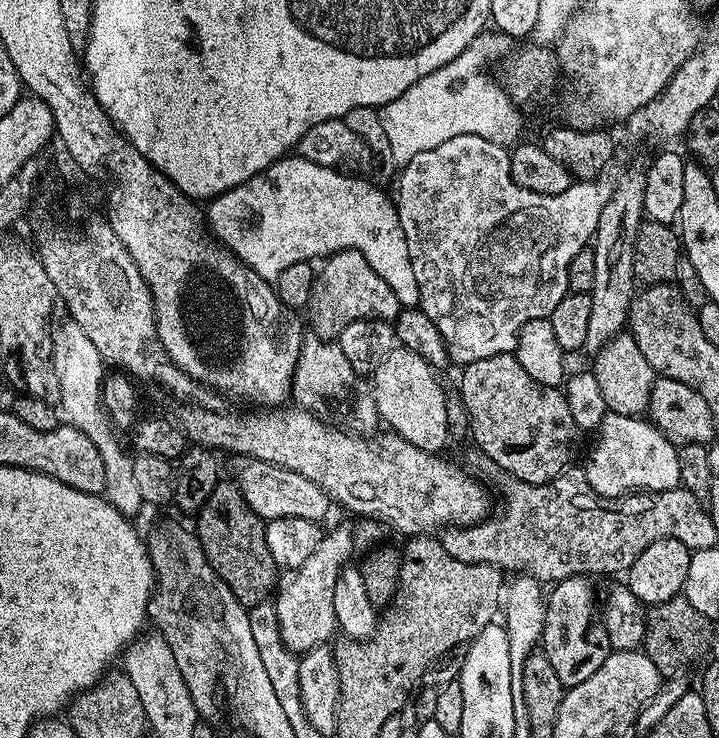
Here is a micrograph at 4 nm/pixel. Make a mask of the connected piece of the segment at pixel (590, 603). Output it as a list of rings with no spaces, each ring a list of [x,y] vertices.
[[[571,576],[557,581],[546,598],[540,648],[565,689],[573,688],[590,678],[612,651],[599,607],[597,603],[596,606],[594,604],[594,590],[589,582],[583,576]]]

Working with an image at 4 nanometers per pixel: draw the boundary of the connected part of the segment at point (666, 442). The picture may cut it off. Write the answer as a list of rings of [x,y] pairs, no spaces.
[[[607,412],[596,429],[596,444],[582,469],[595,493],[616,499],[634,491],[661,492],[681,485],[677,445],[649,419]]]

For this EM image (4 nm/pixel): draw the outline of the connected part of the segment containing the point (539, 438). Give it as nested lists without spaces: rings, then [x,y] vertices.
[[[511,352],[470,362],[463,365],[461,372],[464,373],[460,376],[458,398],[466,406],[471,439],[476,439],[477,446],[484,451],[483,455],[491,460],[501,473],[527,484],[545,484],[567,469],[564,467],[568,464],[572,439],[578,436],[578,429],[574,414],[570,414],[570,406],[560,388],[534,382],[534,378],[530,378],[530,374],[522,370],[522,362],[518,362]]]

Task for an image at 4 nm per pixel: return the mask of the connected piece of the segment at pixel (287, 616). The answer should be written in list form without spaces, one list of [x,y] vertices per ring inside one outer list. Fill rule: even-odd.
[[[336,528],[333,532],[325,531],[320,537],[318,546],[306,562],[302,562],[300,568],[291,573],[288,585],[284,589],[281,587],[275,595],[274,603],[276,613],[278,614],[278,630],[282,634],[282,642],[290,649],[291,652],[303,654],[309,652],[311,648],[318,648],[329,643],[332,632],[337,631],[336,610],[338,607],[338,589],[340,586],[340,574],[344,571],[348,560],[352,556],[352,544],[354,545],[354,532],[349,528]]]

